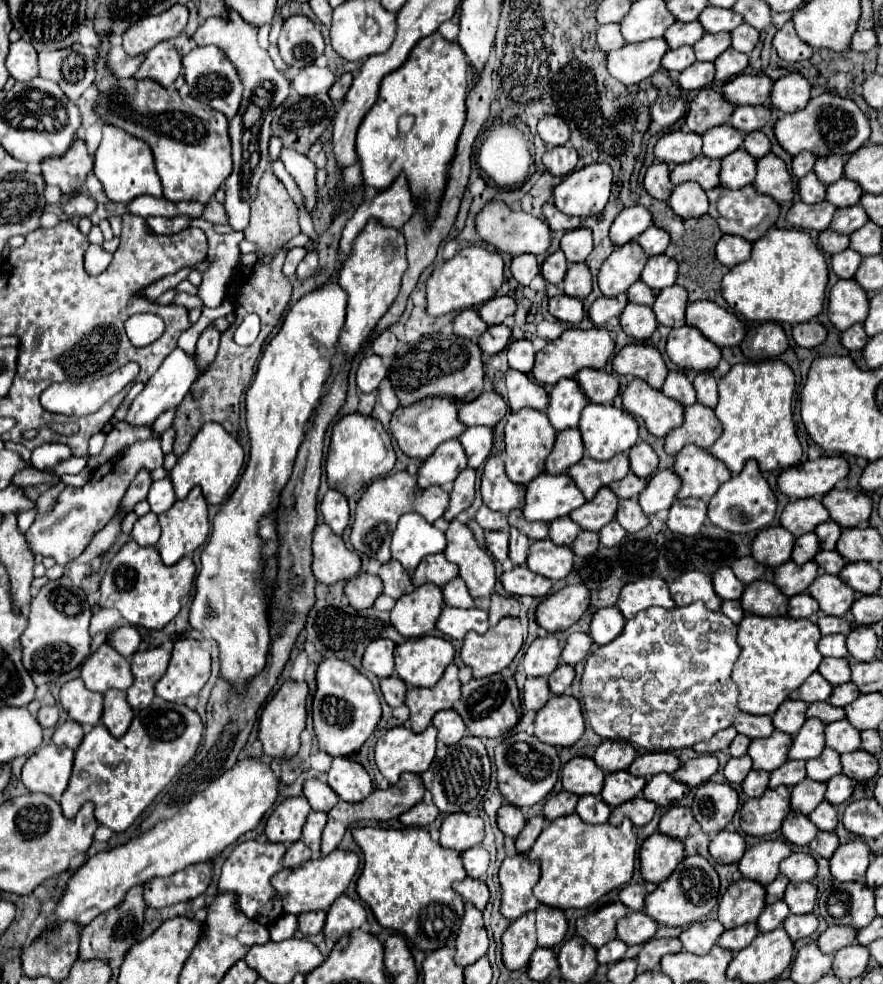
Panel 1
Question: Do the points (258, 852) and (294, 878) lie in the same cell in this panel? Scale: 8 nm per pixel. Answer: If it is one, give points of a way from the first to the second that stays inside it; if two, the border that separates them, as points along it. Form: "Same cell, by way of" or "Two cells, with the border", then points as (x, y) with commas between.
Two cells, with the border (283, 868), (280, 873), (271, 878), (272, 887), (282, 898), (283, 912)

